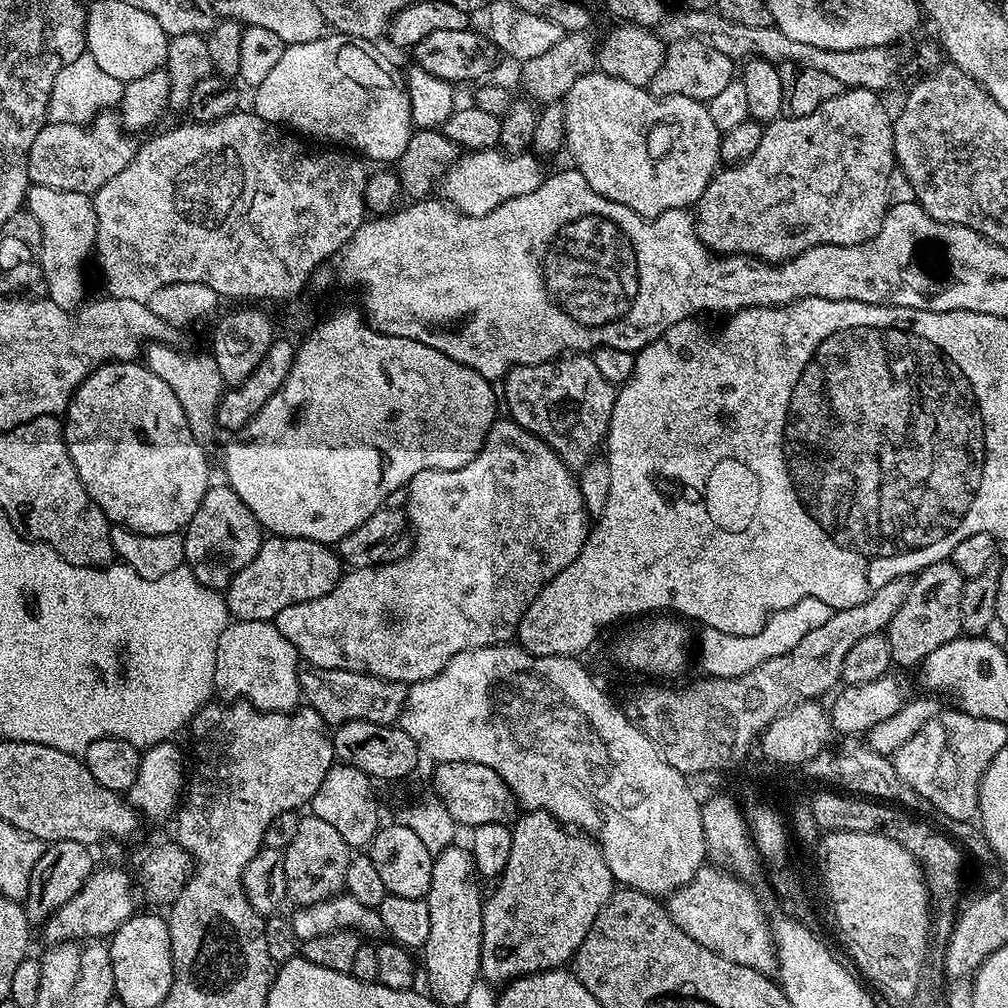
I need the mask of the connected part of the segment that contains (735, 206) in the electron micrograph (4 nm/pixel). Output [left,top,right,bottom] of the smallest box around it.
[694,88,897,262]

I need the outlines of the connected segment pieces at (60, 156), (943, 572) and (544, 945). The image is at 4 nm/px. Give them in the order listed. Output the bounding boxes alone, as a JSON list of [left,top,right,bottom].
[[30,114,138,194],[886,559,965,665],[480,810,614,986]]

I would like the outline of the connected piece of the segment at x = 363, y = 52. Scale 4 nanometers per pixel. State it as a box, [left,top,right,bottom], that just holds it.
[251,34,414,160]

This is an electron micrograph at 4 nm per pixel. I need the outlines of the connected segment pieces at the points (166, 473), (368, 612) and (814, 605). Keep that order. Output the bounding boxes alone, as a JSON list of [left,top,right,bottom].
[[62,362,208,535],[279,418,590,686],[698,596,834,680]]

